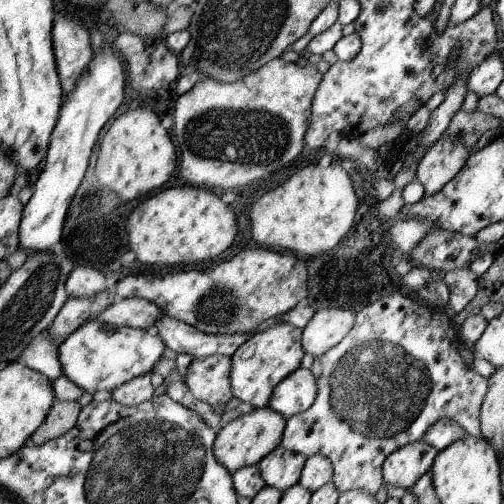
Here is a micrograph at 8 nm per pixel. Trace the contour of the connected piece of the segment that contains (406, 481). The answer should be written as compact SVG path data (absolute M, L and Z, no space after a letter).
M423 440L404 444L383 462L382 474L386 484L411 489L424 474L430 471L438 450Z

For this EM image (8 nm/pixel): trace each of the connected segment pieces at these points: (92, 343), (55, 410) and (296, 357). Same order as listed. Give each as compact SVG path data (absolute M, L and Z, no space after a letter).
M93 316L60 344L58 360L63 375L93 395L98 390L112 391L137 376L152 373L152 366L162 358L164 350L166 345L156 332L102 323Z
M55 400L46 420L32 434L29 443L40 446L52 438L66 434L76 426L80 411L80 403L76 400L74 402Z
M271 322L262 326L248 342L231 356L230 382L233 396L250 402L254 408L266 408L274 388L291 372L301 367L305 352L301 344L301 328L288 322Z

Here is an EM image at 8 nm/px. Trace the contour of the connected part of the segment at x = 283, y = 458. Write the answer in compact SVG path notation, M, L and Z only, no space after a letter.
M281 444L257 464L264 482L280 491L287 491L299 482L306 457L289 451Z

